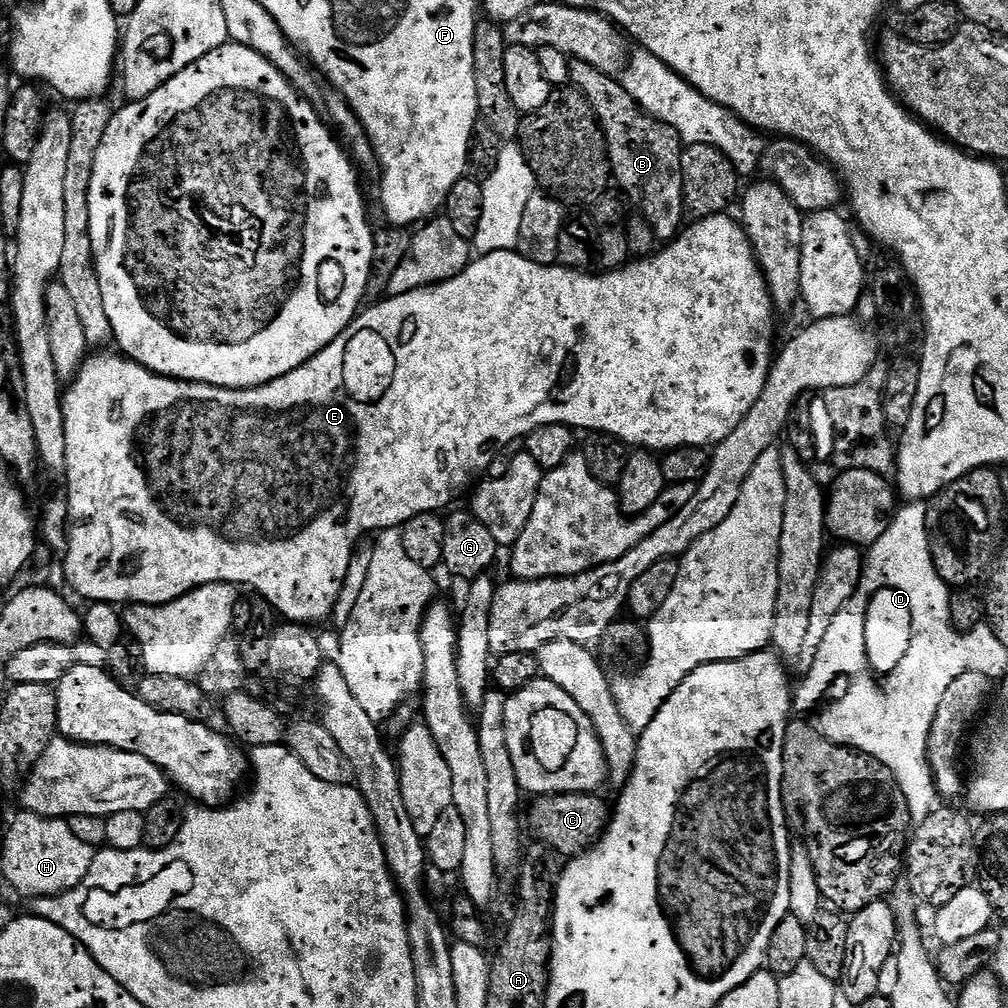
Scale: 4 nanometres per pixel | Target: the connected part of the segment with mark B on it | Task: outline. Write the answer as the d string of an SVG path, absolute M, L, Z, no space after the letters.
M572 60L570 82L590 102L600 122L615 185L637 204L659 241L677 238L686 220L681 168L684 143L678 132L644 112L621 81L589 63Z

